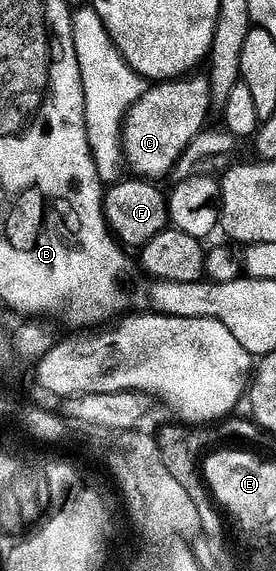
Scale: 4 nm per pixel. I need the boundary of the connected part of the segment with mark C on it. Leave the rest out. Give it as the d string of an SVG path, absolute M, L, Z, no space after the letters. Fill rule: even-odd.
M193 77L191 79L192 86L187 86L187 81L176 80L171 84L156 84L147 91L147 100L141 100L128 111L128 117L124 125L124 133L122 141L124 143L124 160L127 169L131 171L135 177L141 180L160 180L156 178L167 179L171 175L172 170L176 166L176 162L183 155L184 150L198 135L205 131L209 125L208 113L214 110L212 105L212 89L208 83L207 77ZM148 101L160 102L160 114L156 110L152 110L152 106Z

